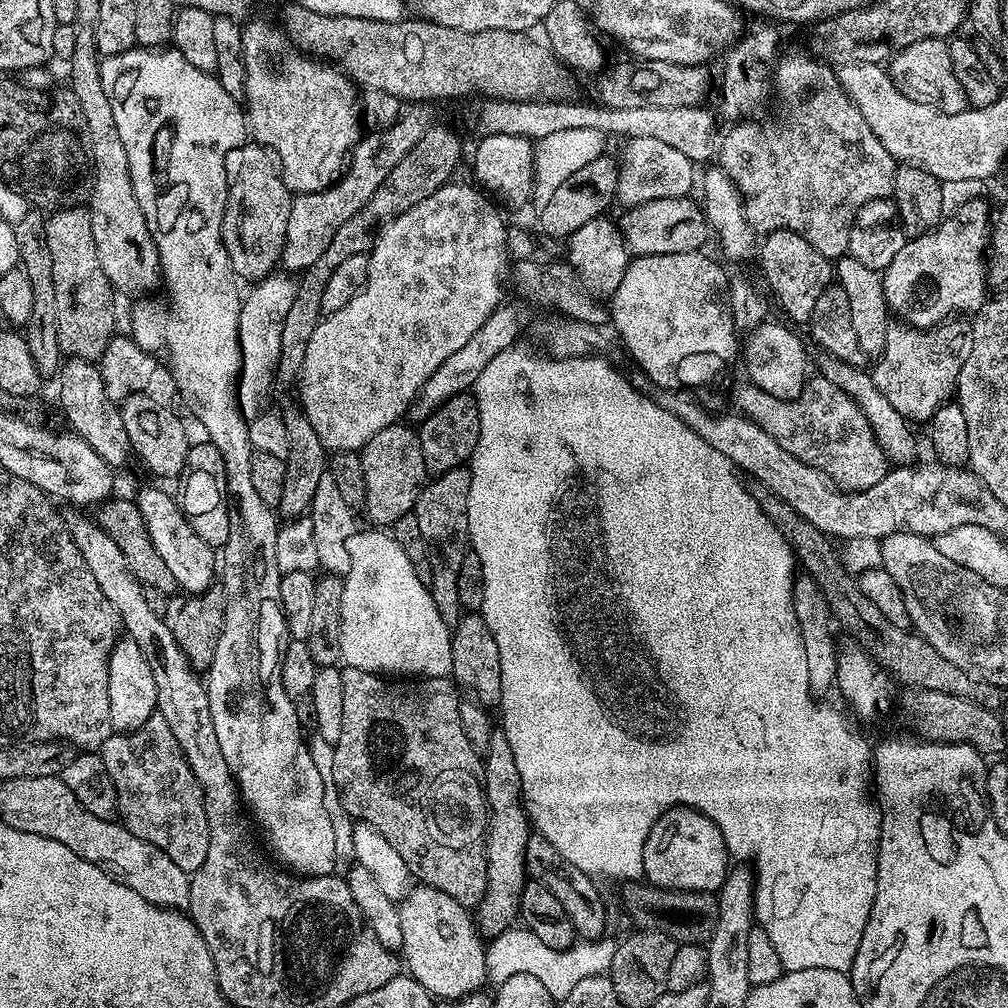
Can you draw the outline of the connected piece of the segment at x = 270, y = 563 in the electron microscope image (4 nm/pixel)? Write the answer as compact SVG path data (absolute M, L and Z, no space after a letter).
M163 46L163 47L135 47L131 48L130 50L126 50L122 54L114 54L113 56L106 56L103 57L100 61L100 78L102 80L102 90L106 92L106 98L110 100L110 110L114 110L114 122L118 125L118 135L122 137L122 146L126 146L126 158L130 158L130 178L134 182L134 194L138 198L138 202L142 206L142 214L146 218L146 222L148 223L148 229L152 231L152 237L154 238L154 242L156 243L156 249L158 250L158 254L160 255L160 270L162 273L162 288L165 288L168 291L168 308L164 304L159 304L158 301L152 300L156 298L144 298L140 305L137 306L136 309L132 312L132 329L130 329L130 335L132 340L138 342L138 346L142 346L142 350L146 350L147 352L151 352L155 354L157 357L163 358L165 356L168 359L168 364L172 367L172 380L176 383L176 388L180 391L180 396L184 399L184 404L188 407L188 412L190 415L193 416L194 419L197 420L198 423L204 427L204 432L206 435L207 443L213 444L214 446L218 446L218 454L222 454L222 462L226 466L226 486L228 487L228 513L230 514L230 538L224 543L224 547L222 549L222 580L224 576L224 581L222 581L222 587L224 589L224 593L226 594L226 626L222 626L222 638L218 638L218 650L214 653L214 662L206 669L206 687L208 689L208 697L210 698L210 714L214 717L214 730L218 734L218 746L222 746L222 755L226 758L226 766L230 766L230 770L232 771L232 777L236 780L236 786L240 790L240 799L246 805L247 811L251 813L254 817L256 815L256 820L260 823L260 828L264 831L264 836L268 839L268 844L272 847L271 855L275 857L277 861L285 869L291 870L295 875L303 878L306 876L331 876L333 873L337 871L336 863L338 863L338 857L336 854L336 847L334 846L334 826L330 826L330 818L328 817L328 806L326 803L326 795L324 796L324 780L326 784L326 776L320 773L320 768L316 765L316 760L312 757L312 752L310 749L304 745L304 736L305 733L302 731L300 727L300 723L298 722L298 714L296 713L296 706L293 700L293 697L290 697L286 694L286 690L282 686L282 670L280 669L280 661L282 659L282 653L284 651L284 646L286 643L286 637L288 636L288 623L284 621L284 611L282 610L282 606L280 605L280 577L282 573L278 570L278 558L274 555L274 542L276 541L276 529L278 527L278 516L277 513L271 508L270 506L266 506L266 502L262 502L262 498L258 495L256 488L254 486L254 481L252 481L250 466L252 465L252 458L254 455L254 449L252 443L250 442L250 430L248 429L248 420L246 420L243 414L240 412L239 402L237 400L237 385L240 382L240 375L241 375L241 357L240 357L240 346L239 346L239 314L241 312L241 301L242 301L242 292L239 292L236 289L236 284L238 285L238 277L235 272L232 271L232 263L230 262L230 258L226 254L226 246L224 245L224 239L222 238L222 218L224 217L224 211L226 210L226 202L228 201L228 179L226 178L226 154L230 154L230 150L234 150L238 145L245 143L246 140L246 112L245 109L242 107L241 101L234 97L231 97L230 94L226 92L222 88L222 83L217 80L216 76L210 72L203 72L202 70L198 70L198 66L190 66L190 62L186 62L186 58L182 58L182 54L178 51L175 46Z

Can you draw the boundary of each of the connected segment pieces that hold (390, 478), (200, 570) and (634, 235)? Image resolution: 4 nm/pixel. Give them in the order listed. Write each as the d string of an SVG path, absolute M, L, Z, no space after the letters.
M397 422L378 430L370 442L359 453L362 472L365 475L366 496L363 511L373 520L373 525L390 526L408 512L413 511L422 494L430 473L422 458L422 446L415 427L407 428L404 422Z
M144 488L134 496L138 510L142 510L142 522L146 522L146 530L150 534L150 542L154 542L154 548L166 562L170 574L174 574L177 589L185 593L195 594L204 592L213 587L218 576L218 552L211 548L190 526L190 522L184 516L184 510L180 507L177 497L163 492L160 488Z
M658 198L645 204L638 204L627 209L628 214L621 218L619 229L628 246L629 253L636 256L650 254L686 254L701 251L710 240L708 219L704 217L704 209L692 198Z

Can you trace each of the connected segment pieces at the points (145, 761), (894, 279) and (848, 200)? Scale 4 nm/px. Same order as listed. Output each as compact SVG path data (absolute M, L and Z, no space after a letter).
M157 714L133 732L113 731L98 751L102 762L106 762L106 770L110 770L110 778L114 778L114 790L118 790L119 823L134 838L158 846L183 872L197 872L206 862L206 850L210 847L204 795L166 718Z
M984 198L966 202L966 206L958 206L956 212L945 215L935 228L905 239L894 262L882 273L886 302L903 323L914 328L932 328L957 314L975 314L984 305L989 291L986 271L990 235L988 202Z
M796 52L784 61L781 59L774 68L774 96L784 100L788 114L774 124L735 123L738 125L725 136L723 133L719 141L718 164L738 186L753 233L794 230L794 234L802 234L818 254L832 262L847 253L850 234L857 223L856 215L867 204L893 195L898 162L890 150L882 146L878 134L874 134L866 118L862 118L862 110L840 85L837 69L804 52Z

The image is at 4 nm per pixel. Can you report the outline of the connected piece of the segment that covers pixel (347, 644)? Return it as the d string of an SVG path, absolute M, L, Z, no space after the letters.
M387 531L353 532L346 547L350 549L350 570L343 577L342 638L340 659L347 667L383 674L388 678L427 678L448 676L452 670L452 628L438 618L429 585L423 584L406 558L406 550Z

